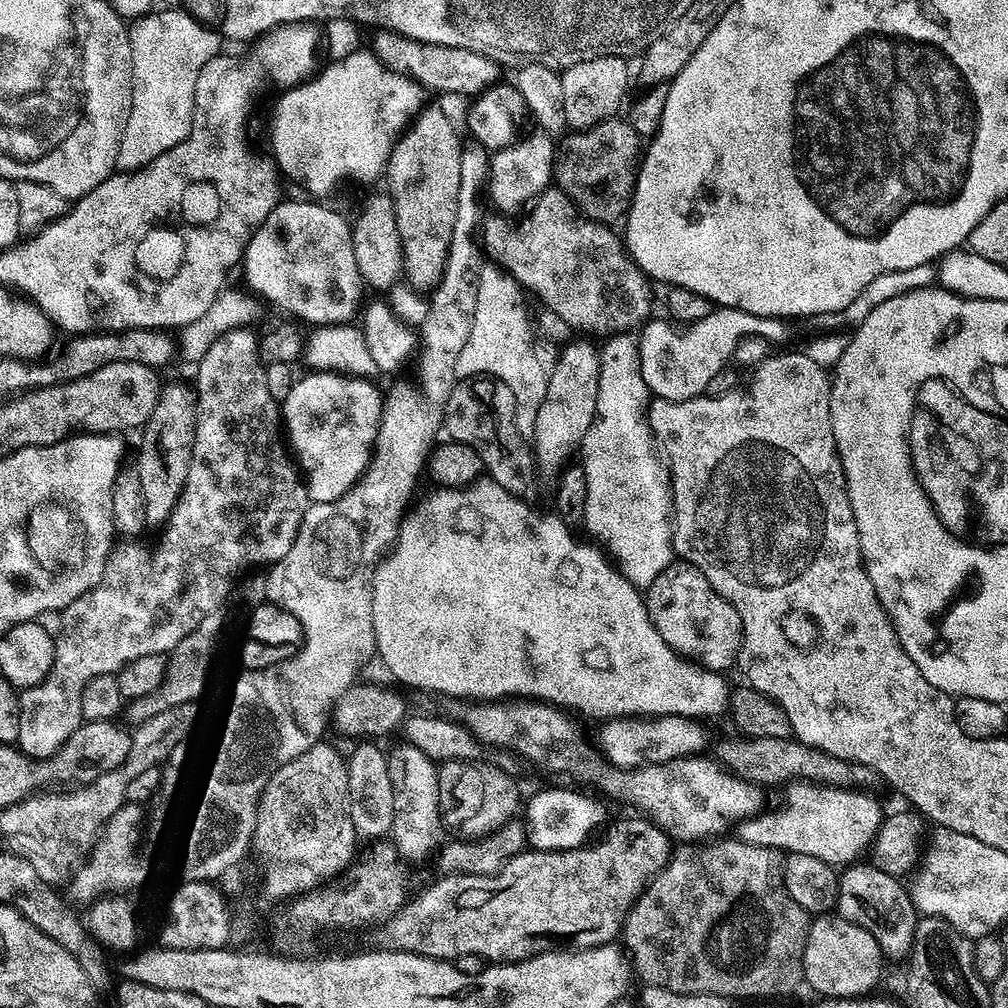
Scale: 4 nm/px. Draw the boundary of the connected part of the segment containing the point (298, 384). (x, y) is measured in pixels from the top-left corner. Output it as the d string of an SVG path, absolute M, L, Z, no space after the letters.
M312 370L307 374L309 376L301 380L300 377L293 379L290 394L286 394L282 402L282 428L299 467L303 469L309 501L313 504L329 504L347 496L368 471L376 447L376 437L380 434L386 396L372 385L371 379L362 376L327 370Z

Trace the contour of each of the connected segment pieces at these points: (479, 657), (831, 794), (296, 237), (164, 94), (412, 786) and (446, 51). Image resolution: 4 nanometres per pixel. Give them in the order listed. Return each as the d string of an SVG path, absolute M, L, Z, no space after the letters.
M488 480L459 490L444 488L436 491L440 492L434 493L416 513L413 511L401 523L392 555L381 565L378 589L373 593L376 656L388 667L388 672L394 679L401 680L412 688L421 688L424 692L461 696L464 702L504 702L508 700L507 696L514 696L510 698L539 702L577 717L585 716L588 720L596 720L595 722L615 720L617 716L682 716L695 722L707 722L706 720L712 720L723 712L725 715L729 711L730 687L724 681L725 677L709 668L703 668L671 648L662 634L658 634L641 589L624 576L623 571L606 555L603 547L600 549L592 544L583 544L568 529L571 528L569 521L551 511L539 512L538 509L531 508L527 499L510 494L502 490L502 486Z
M798 780L789 783L783 789L784 801L780 808L761 811L759 814L749 816L735 825L735 835L742 842L750 846L766 846L775 848L781 854L793 852L794 854L810 854L810 858L822 858L822 862L833 866L847 866L859 861L860 856L869 851L876 843L876 836L880 832L880 825L886 819L886 812L880 809L880 804L868 790L855 788L836 788L834 785L813 783L810 780Z
M285 199L277 204L250 238L242 257L244 280L261 301L277 304L297 321L309 320L312 326L347 324L362 308L362 281L354 258L352 224L349 217L347 220L342 213L327 208L327 203L303 199Z
M179 7L131 21L128 37L132 47L132 109L126 130L122 130L117 169L145 167L190 134L195 82L204 64L221 51L221 35L210 28Z
M402 742L402 744L396 744L393 748L390 748L388 752L388 766L392 769L393 773L398 774L398 783L396 784L396 797L394 798L394 822L392 823L392 831L390 833L391 841L395 842L397 849L400 851L401 857L408 858L410 856L412 859L416 860L422 856L428 856L437 851L441 847L442 841L445 839L446 829L444 827L444 822L442 819L442 813L440 811L440 791L438 790L438 764L437 761L431 760L430 757L419 749L418 746L411 744L409 742Z
M383 30L377 31L373 36L376 37L373 38L372 45L370 45L371 51L375 53L377 59L386 65L389 73L397 76L408 76L409 79L416 81L421 89L428 91L429 88L432 92L453 92L456 96L474 98L501 79L501 65L482 54L474 54L474 50L462 50L458 46L427 44L426 42L418 42L414 38L406 38L397 32L385 32Z

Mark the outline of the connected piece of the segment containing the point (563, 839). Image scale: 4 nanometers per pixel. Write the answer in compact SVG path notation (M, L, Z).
M544 788L541 792L534 793L529 800L527 797L523 812L524 824L528 827L527 843L541 852L565 852L587 845L590 840L588 835L600 823L605 823L603 806L572 788Z

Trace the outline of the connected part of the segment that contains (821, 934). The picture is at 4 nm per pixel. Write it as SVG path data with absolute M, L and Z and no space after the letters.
M820 914L809 923L808 937L806 938L806 946L804 947L804 979L805 985L809 984L814 991L820 992L824 998L864 998L869 995L868 992L880 980L880 975L884 972L884 963L886 957L878 946L878 942L874 942L874 937L866 930L862 930L862 926L854 926L854 922L850 922L846 918L842 918L839 914Z

